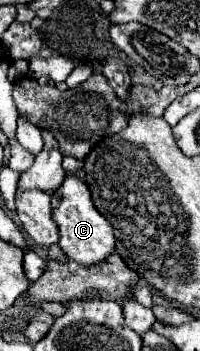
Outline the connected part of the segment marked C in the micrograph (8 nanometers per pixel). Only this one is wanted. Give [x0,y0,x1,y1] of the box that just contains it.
[51,175,115,265]

